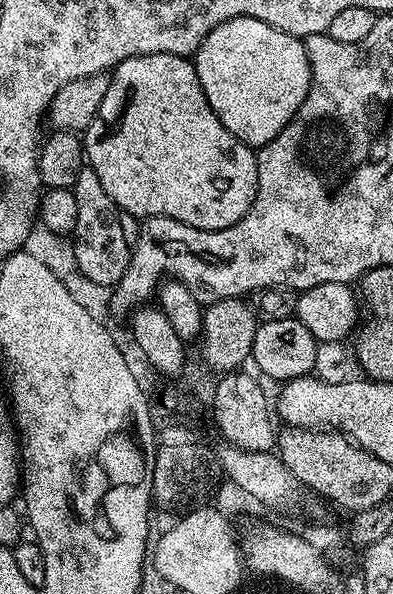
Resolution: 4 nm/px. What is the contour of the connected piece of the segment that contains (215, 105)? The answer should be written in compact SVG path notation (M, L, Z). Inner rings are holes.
M246 16L231 18L215 26L215 30L211 30L197 48L195 63L199 86L203 86L203 94L211 110L215 110L219 122L223 122L223 126L227 126L227 130L231 130L235 138L239 138L254 150L271 142L281 133L283 126L292 122L303 98L307 98L309 83L313 80L309 55L298 37L272 28L267 22Z

